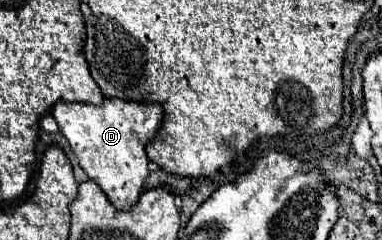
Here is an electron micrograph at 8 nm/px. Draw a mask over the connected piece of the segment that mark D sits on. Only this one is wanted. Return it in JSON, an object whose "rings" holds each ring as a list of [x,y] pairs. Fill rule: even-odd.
{"rings":[[[104,99],[100,107],[86,103],[56,103],[52,107],[52,115],[88,179],[100,185],[116,209],[130,211],[144,191],[144,183],[150,173],[146,145],[156,137],[162,125],[162,107],[158,103]]]}

